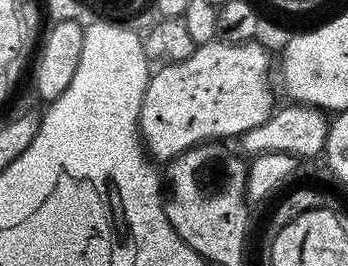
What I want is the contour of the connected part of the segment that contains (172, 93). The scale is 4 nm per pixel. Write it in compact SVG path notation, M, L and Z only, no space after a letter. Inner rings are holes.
M213 39L206 44L199 44L195 48L192 55L188 55L188 59L184 59L184 63L172 63L171 65L163 65L151 76L149 83L146 84L144 91L144 99L142 100L142 110L138 116L138 127L142 135L143 142L149 156L155 162L169 163L175 157L179 157L181 153L187 149L193 149L195 145L203 144L207 139L222 139L218 137L234 137L247 133L252 127L260 127L260 123L264 123L274 112L276 102L274 102L274 89L270 86L270 57L267 46L257 43L235 43L233 41L223 41L221 39Z

